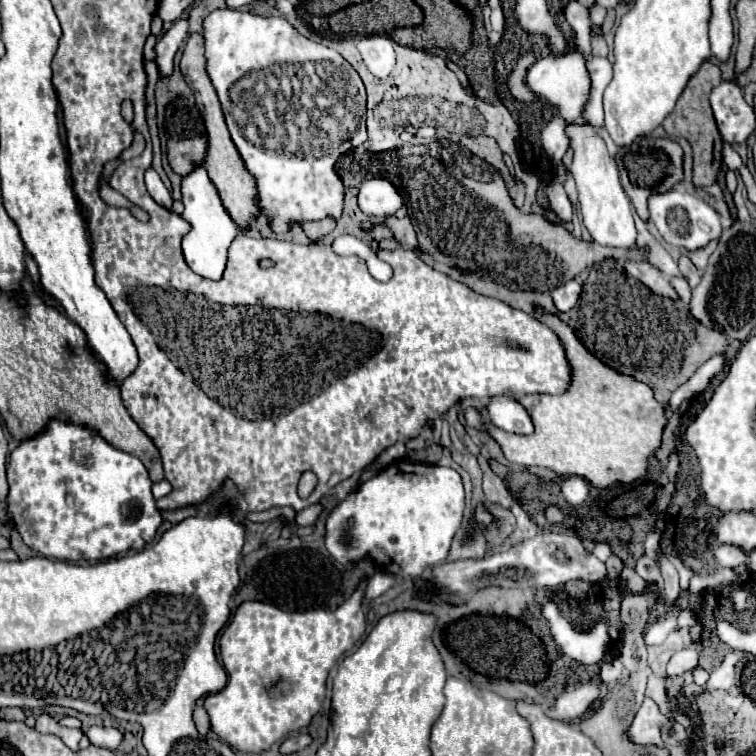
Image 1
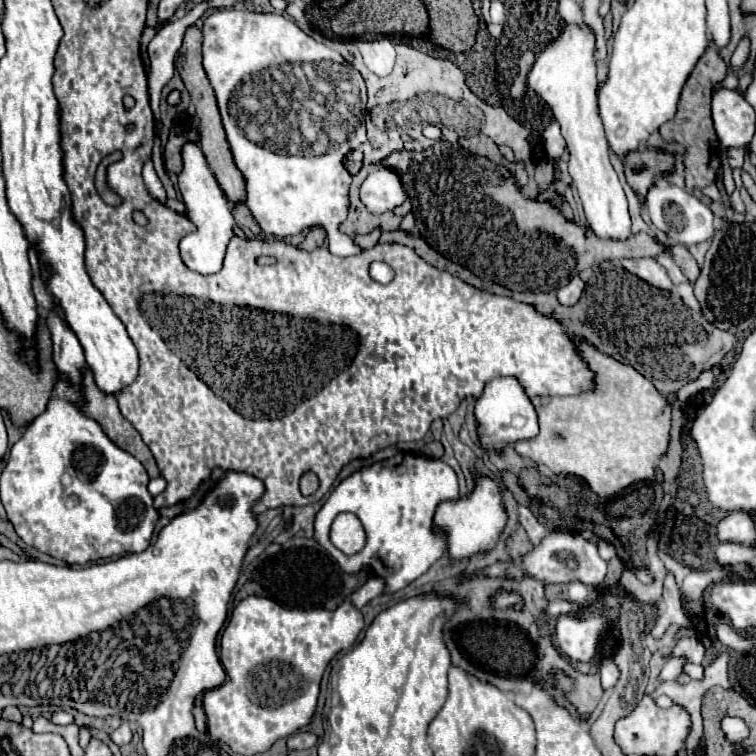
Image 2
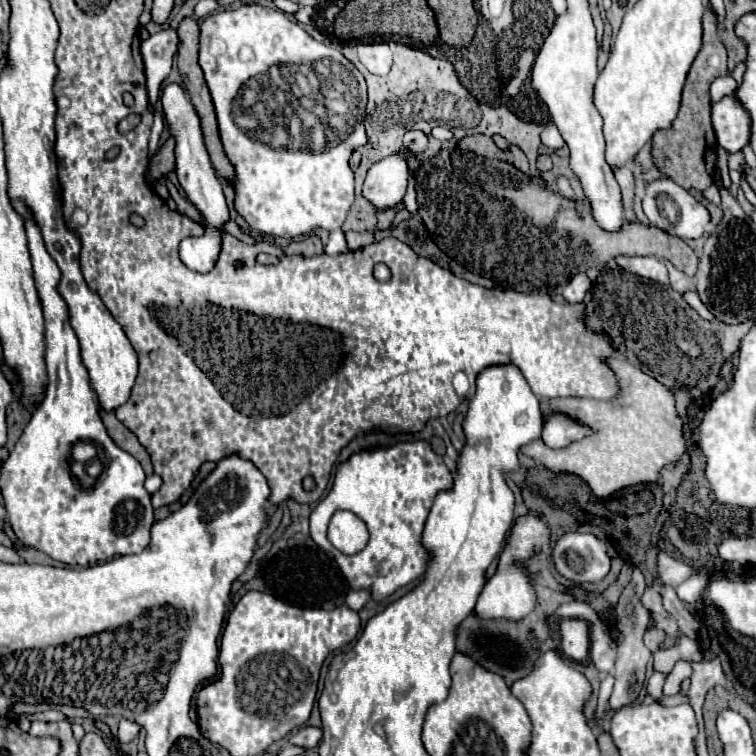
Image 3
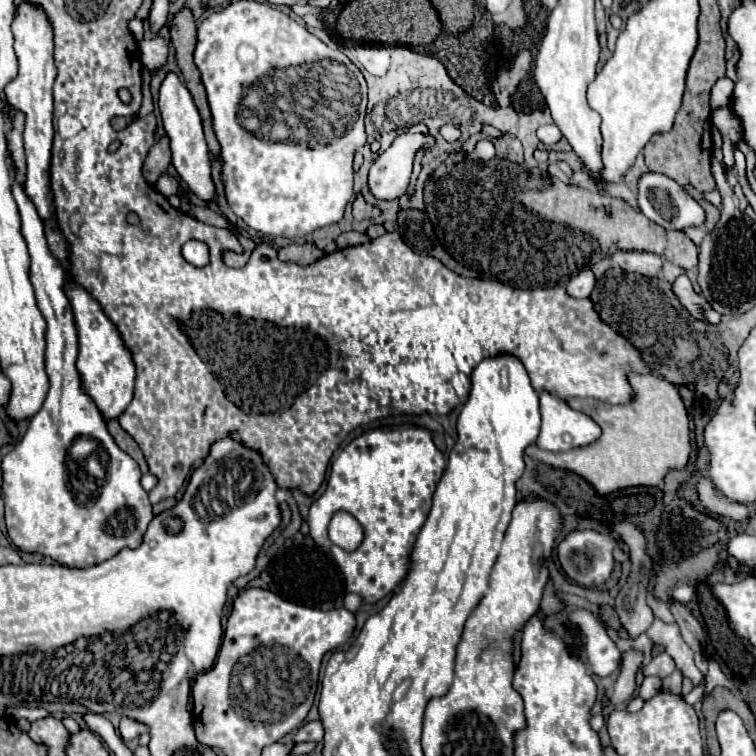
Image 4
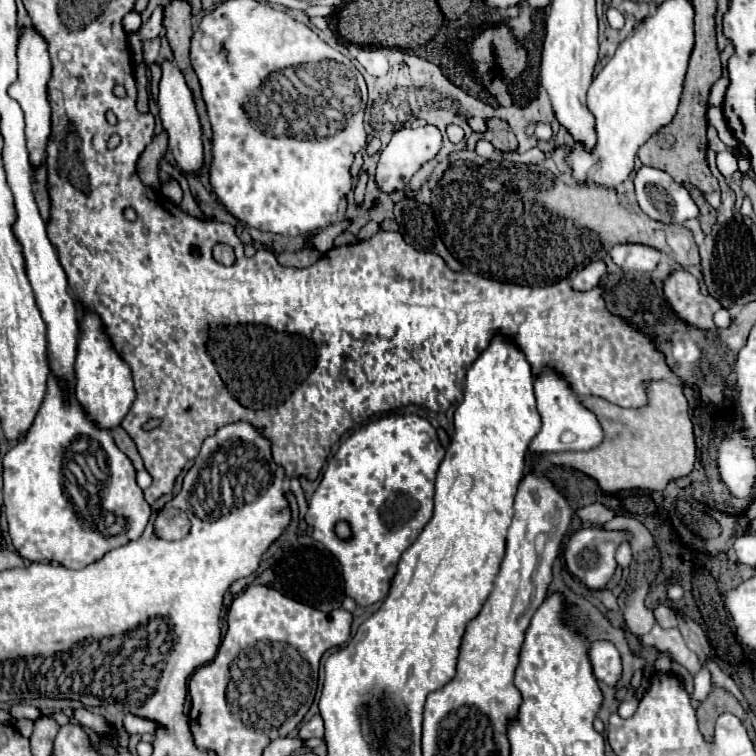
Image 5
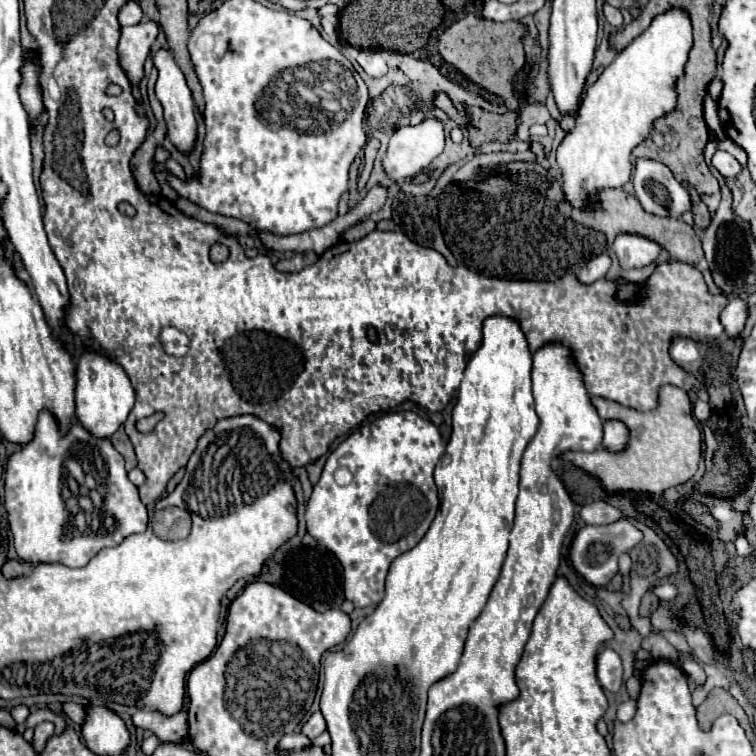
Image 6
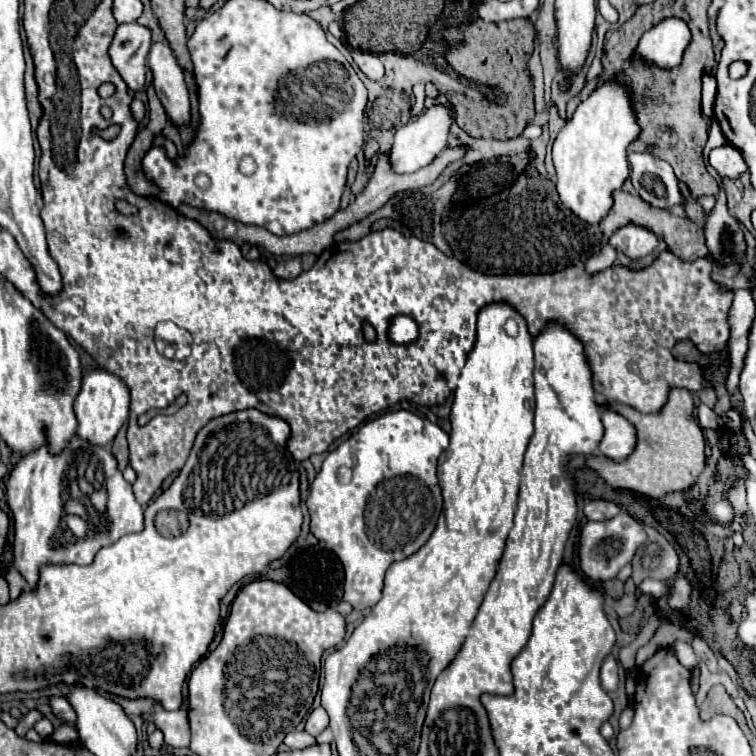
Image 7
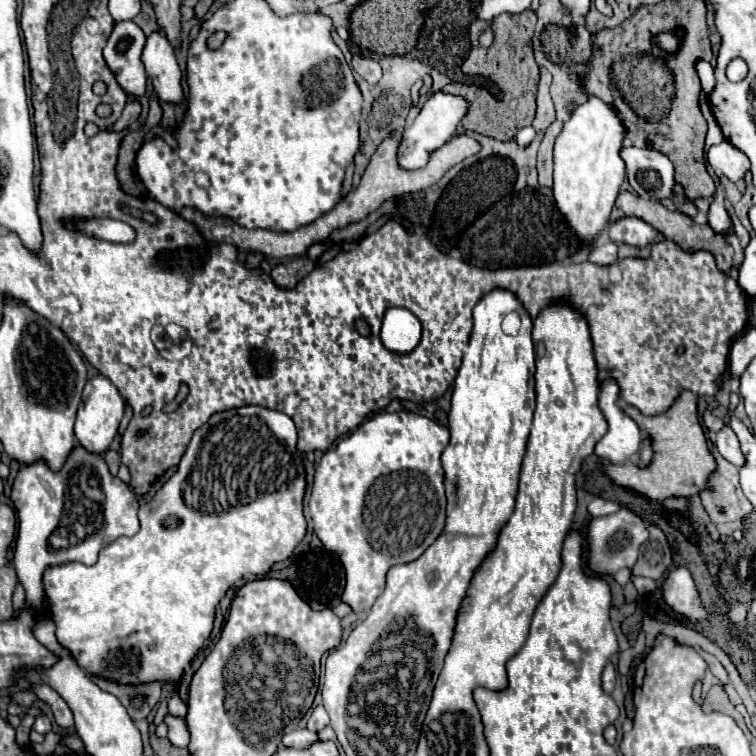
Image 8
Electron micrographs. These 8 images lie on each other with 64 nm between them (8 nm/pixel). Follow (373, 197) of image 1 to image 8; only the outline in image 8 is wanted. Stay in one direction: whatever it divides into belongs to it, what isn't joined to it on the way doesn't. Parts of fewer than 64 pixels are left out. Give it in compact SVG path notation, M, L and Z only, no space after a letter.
M444 90L432 92L430 98L424 102L414 124L402 132L402 142L400 142L400 150L398 150L398 160L400 160L402 168L408 168L408 170L422 168L428 160L428 152L434 148L440 148L462 126L462 118L466 116L468 108L470 108L470 102L464 96L448 94Z

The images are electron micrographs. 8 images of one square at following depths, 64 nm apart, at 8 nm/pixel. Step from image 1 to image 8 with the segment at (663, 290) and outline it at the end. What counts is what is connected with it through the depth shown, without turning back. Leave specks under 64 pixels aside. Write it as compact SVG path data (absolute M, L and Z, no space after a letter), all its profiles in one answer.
M626 216L626 218L618 218L610 224L608 236L616 244L624 242L624 244L632 244L632 246L646 246L646 244L654 242L658 232L648 222L634 218L634 216Z

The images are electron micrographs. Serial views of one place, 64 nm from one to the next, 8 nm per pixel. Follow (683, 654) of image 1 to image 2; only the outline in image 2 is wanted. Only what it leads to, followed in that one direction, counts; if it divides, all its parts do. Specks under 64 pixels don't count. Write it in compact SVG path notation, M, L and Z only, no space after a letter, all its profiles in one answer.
M670 658L666 662L666 666L662 668L660 676L658 676L658 682L668 682L668 680L676 680L680 674L682 674L682 664L686 660L684 658Z

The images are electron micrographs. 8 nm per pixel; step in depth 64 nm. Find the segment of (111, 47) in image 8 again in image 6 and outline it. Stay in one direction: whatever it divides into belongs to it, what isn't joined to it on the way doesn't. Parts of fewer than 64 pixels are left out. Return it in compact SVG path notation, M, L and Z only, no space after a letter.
M156 22L124 26L118 40L118 62L132 86L138 86L144 78L144 62L150 54L150 46L158 34Z

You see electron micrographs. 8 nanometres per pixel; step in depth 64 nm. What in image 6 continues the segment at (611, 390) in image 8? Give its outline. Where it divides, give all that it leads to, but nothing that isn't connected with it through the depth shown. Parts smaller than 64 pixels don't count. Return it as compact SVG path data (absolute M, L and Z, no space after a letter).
M604 420L602 448L608 452L622 452L628 446L628 426L620 420Z

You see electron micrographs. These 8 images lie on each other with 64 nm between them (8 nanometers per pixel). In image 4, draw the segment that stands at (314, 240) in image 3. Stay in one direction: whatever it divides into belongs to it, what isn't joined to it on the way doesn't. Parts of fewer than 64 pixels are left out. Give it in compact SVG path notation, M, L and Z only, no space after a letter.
M290 244L286 248L280 248L278 250L278 258L284 260L284 262L294 262L294 264L300 264L300 266L308 266L308 264L314 264L324 252L318 250L316 246L312 244Z

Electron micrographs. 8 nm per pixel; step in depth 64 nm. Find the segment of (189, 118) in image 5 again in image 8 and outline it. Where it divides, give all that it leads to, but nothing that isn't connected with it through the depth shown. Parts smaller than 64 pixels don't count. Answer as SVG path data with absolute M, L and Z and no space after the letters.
M152 32L146 36L142 64L146 68L146 74L152 78L154 90L160 100L172 104L182 100L182 72L178 68L174 48L162 32Z

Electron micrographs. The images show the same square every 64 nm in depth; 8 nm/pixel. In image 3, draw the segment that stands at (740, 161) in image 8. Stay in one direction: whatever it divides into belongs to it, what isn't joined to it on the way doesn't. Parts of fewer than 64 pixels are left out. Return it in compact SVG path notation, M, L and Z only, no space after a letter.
M728 96L712 104L712 126L718 144L728 154L740 152L750 140L750 116L736 96Z

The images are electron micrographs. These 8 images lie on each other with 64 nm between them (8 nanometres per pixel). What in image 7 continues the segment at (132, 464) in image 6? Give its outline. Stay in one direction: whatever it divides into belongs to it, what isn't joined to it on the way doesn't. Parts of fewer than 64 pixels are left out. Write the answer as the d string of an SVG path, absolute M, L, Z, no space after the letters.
M126 424L120 428L120 432L116 434L114 442L110 444L110 452L114 454L116 462L118 462L118 470L124 470L128 466L128 444L126 444Z

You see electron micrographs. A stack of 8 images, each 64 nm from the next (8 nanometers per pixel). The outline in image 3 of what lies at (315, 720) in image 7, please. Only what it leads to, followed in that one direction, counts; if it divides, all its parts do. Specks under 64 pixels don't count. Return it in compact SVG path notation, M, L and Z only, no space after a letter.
M302 726L296 734L290 736L290 744L304 746L304 748L314 748L322 740L322 730L316 726Z

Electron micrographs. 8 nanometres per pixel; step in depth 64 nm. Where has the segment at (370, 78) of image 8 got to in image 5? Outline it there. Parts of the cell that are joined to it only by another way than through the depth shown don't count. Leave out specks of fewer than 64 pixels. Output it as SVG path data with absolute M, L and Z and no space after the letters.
M362 48L358 54L358 62L372 76L384 76L388 72L388 58L384 48Z

